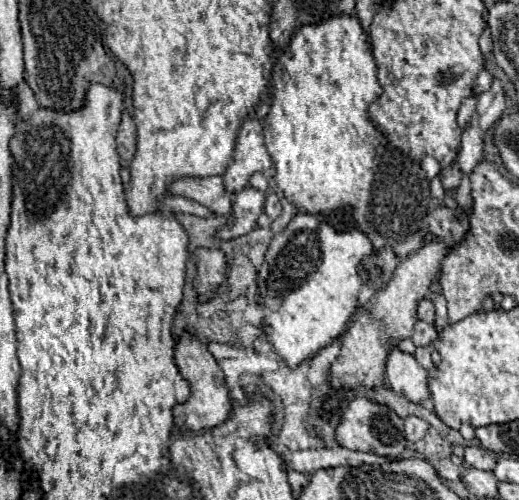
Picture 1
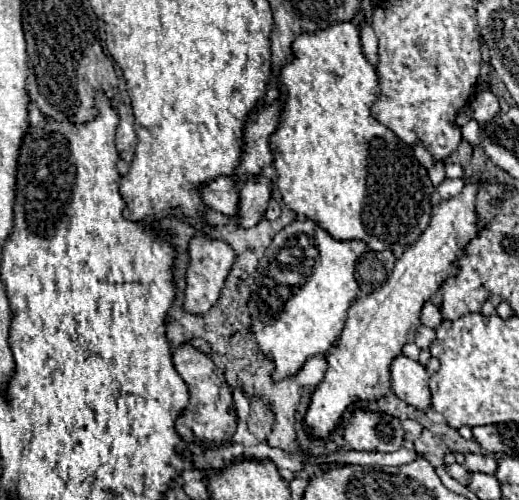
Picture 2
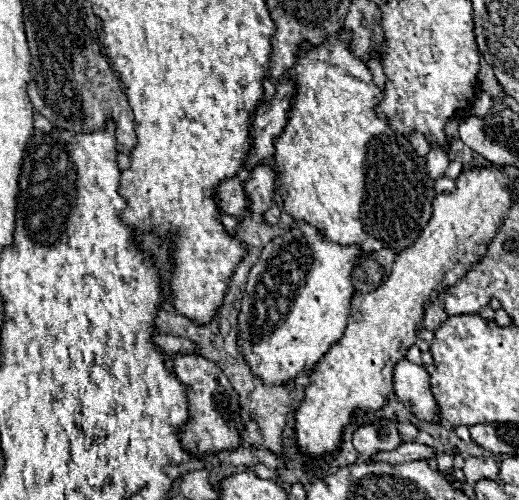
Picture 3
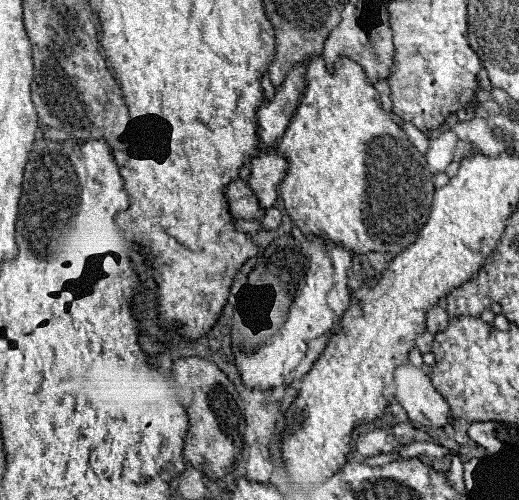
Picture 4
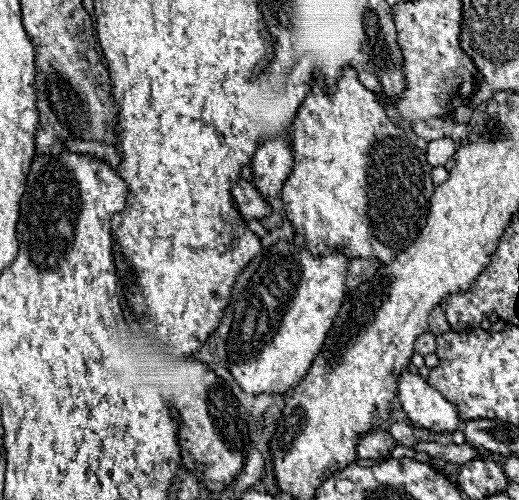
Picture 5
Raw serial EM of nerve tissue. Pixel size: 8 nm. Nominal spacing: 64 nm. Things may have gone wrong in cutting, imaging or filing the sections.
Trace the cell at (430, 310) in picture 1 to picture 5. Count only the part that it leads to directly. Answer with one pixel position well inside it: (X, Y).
(438, 324)

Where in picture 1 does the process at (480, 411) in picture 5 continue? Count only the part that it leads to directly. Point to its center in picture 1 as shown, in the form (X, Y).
(497, 367)

